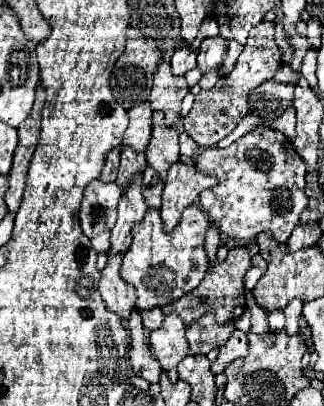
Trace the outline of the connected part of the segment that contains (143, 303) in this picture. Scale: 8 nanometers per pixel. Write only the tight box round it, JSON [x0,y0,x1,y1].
[121,204,209,310]

